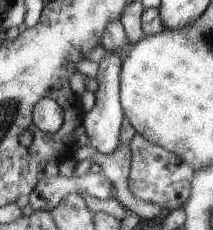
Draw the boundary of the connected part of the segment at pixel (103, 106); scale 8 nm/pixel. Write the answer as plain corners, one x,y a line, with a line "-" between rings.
106,52
103,61
99,63
99,72
95,77
98,89
94,93
94,105
89,112
85,112
83,129
88,137
87,146
96,149
99,153
113,153
119,139
119,129
123,121
123,107
119,107
120,98
120,64
121,61
115,53

